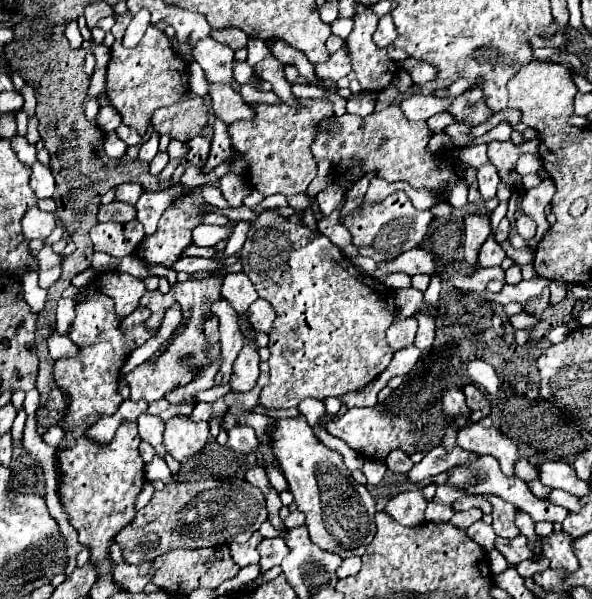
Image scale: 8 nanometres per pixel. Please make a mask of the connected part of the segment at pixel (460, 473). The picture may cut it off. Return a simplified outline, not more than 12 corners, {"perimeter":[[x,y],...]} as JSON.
{"perimeter":[[476,455],[448,471],[468,495],[496,495],[534,521],[562,521],[568,511],[506,477],[496,459]]}

